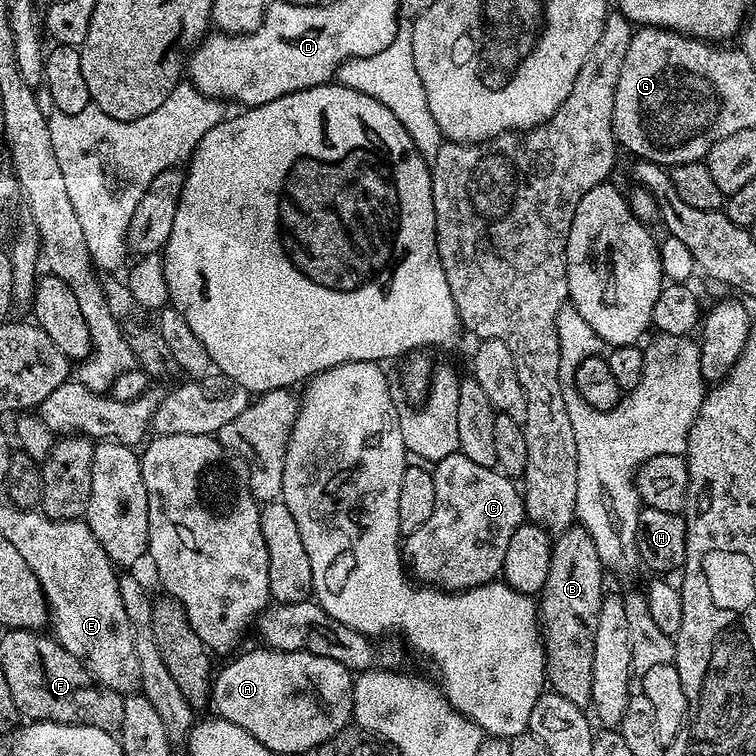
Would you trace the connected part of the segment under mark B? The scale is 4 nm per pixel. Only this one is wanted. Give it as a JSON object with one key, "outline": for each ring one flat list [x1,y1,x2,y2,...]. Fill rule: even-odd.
{"outline":[[573,526,553,541,550,572,546,578,546,586,538,596,547,683,551,691,583,708,589,707,592,700,595,631,598,630,601,602,606,595,604,576,606,577,606,570,601,559,598,558,597,547,594,546,593,540,584,528]]}

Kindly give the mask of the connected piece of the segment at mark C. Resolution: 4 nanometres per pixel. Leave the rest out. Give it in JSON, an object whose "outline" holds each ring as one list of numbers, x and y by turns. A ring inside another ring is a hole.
{"outline":[[459,451,436,462,431,469,431,474,434,478,434,510,430,510,430,518,426,518,426,522,422,526,418,526,418,530,410,533,410,540,413,540,416,544,405,543,402,548,402,555,410,565,411,575,425,585,453,592,463,592,466,588,480,588,483,584,493,583,503,573,504,563,506,562,506,549,510,546,510,538,514,538,514,530,518,530,518,526,525,523,526,520,524,497,517,481,511,476,505,476,503,472,495,467,487,468,486,466,478,466,478,462,470,462,470,458,466,458]]}

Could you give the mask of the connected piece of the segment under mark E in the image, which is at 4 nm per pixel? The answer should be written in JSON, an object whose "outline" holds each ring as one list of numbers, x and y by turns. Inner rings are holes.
{"outline":[[40,510,15,514,14,546,34,570,48,599,55,640,83,662,97,684,121,694,135,693,140,686,138,654,134,654,134,630,122,604,118,572,88,523,51,520]]}

